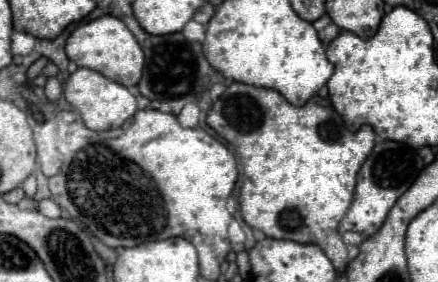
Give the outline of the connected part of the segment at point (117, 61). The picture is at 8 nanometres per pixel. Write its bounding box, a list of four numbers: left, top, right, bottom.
[66,16,144,86]

